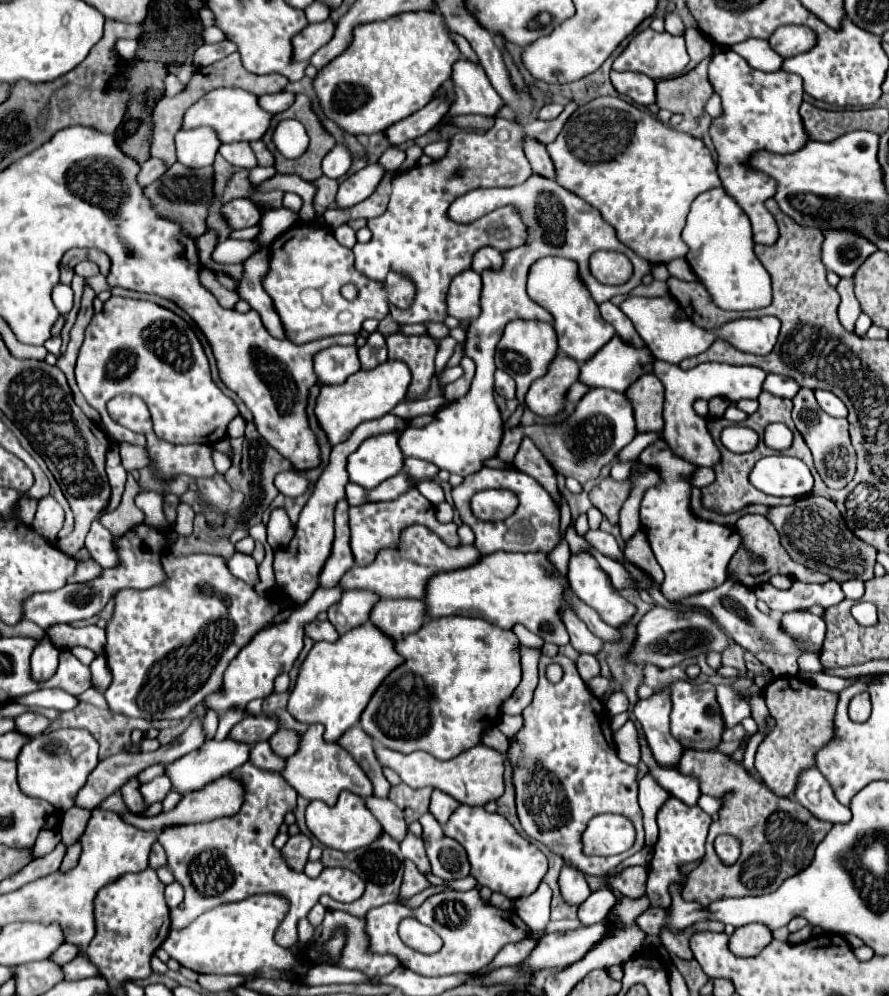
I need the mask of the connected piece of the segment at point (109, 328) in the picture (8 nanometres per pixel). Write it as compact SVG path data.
M112 296L100 314L94 314L90 326L86 328L86 338L78 354L76 362L76 382L80 392L84 394L86 402L96 408L102 416L102 424L108 432L108 436L116 442L128 442L134 446L142 446L142 434L130 432L128 428L116 424L106 410L106 402L114 398L116 394L136 394L140 396L154 422L154 432L158 438L172 442L172 444L214 444L226 436L226 428L230 420L238 414L236 402L226 396L212 380L208 358L204 354L204 348L190 328L186 320L182 320L178 314L174 314L168 308L162 308L150 300L134 300L124 296Z

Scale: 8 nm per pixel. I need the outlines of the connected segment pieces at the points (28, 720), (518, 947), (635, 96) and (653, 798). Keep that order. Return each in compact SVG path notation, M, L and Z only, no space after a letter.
M28 712L28 714L22 714L14 720L14 732L28 736L28 738L34 738L34 736L42 734L48 728L48 724L50 724L48 718L34 714L34 712Z
M524 938L516 944L508 944L502 948L502 952L494 958L494 962L490 964L492 968L498 968L498 966L512 966L512 964L520 964L530 952L532 948L536 946L536 940L534 938Z
M612 70L610 72L610 80L614 84L614 88L624 94L624 96L630 96L636 104L642 104L642 106L648 106L656 100L654 96L654 86L656 82L646 76L646 74L640 74L640 72L616 72Z
M644 774L640 780L640 808L642 808L642 822L646 830L646 846L654 846L658 840L658 826L656 826L656 812L658 808L670 798L666 790L662 790L650 774Z

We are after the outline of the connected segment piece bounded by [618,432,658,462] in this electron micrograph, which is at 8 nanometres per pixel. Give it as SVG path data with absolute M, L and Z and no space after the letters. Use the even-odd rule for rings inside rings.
M654 432L654 434L642 434L642 436L636 436L620 454L618 454L618 460L620 462L632 462L632 460L636 460L638 456L640 456L640 452L652 442L652 440L656 440L658 438L658 434Z

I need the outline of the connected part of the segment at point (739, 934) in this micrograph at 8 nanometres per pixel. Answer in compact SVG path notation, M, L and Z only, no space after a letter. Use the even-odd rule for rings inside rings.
M748 924L734 930L734 934L728 940L728 948L736 956L754 956L760 954L764 946L768 946L772 940L772 932L766 926L760 924Z

